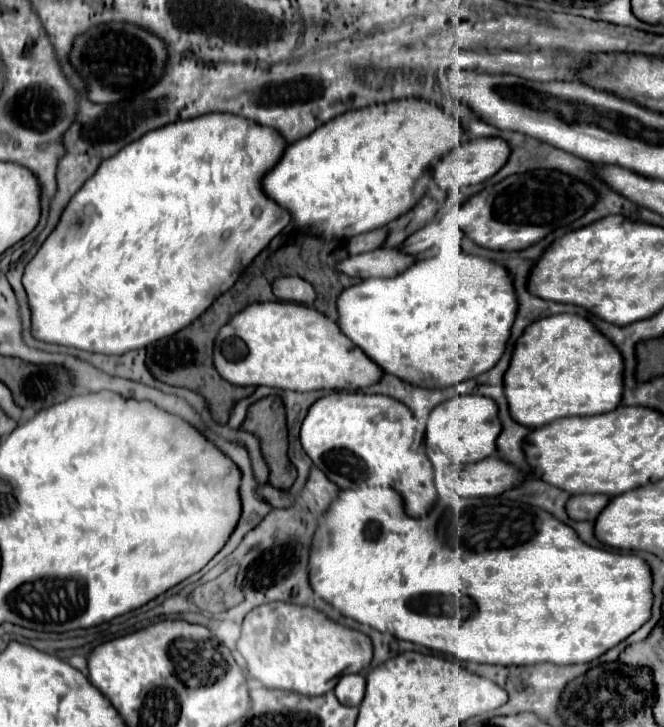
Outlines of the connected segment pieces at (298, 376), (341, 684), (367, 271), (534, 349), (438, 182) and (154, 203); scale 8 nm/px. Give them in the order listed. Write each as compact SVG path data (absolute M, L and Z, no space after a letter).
M290 302L252 304L222 326L216 338L214 366L236 386L270 386L282 390L360 390L382 378L378 368L356 344L342 336L336 322L314 308Z
M348 674L342 676L334 688L336 698L346 704L346 706L360 706L362 698L364 698L364 688L366 688L366 680L360 674Z
M376 248L358 256L350 256L340 262L338 270L348 276L372 278L372 276L394 276L414 264L414 256L404 254L400 248Z
M556 314L542 320L536 320L526 328L526 332L518 338L510 368L504 374L504 390L510 404L510 414L516 422L528 428L540 428L558 418L566 416L590 416L590 414L606 414L620 406L622 390L624 390L624 364L622 354L594 324L578 314Z
M474 138L474 140L468 140L466 146L454 148L446 158L442 158L442 162L438 162L434 166L432 184L452 192L452 190L462 188L466 184L484 182L486 178L494 176L508 162L508 158L510 158L510 146L502 138Z
M204 114L204 116L198 116L198 118L192 118L192 120L182 120L182 122L174 122L170 126L164 126L164 128L158 128L154 132L148 132L146 136L134 140L134 144L128 144L126 148L122 148L122 152L118 152L116 156L104 160L100 164L100 168L96 170L96 174L78 190L78 194L70 200L70 204L66 206L56 230L48 236L48 240L40 246L40 250L36 252L36 256L30 260L30 264L26 266L26 272L24 272L24 278L22 278L22 284L26 288L26 294L28 294L28 302L30 302L30 308L32 308L32 332L38 340L44 340L44 342L56 342L56 344L66 344L66 346L72 346L72 348L78 348L78 350L86 350L86 352L102 352L102 354L124 354L128 350L136 350L136 348L144 348L148 346L150 342L154 340L160 340L160 338L166 338L166 336L172 336L174 332L186 328L190 322L194 322L220 294L224 294L226 290L230 290L234 286L234 282L238 280L240 272L238 272L238 252L248 252L248 266L250 262L270 244L270 240L280 234L292 220L290 212L286 208L282 208L280 204L276 204L272 198L268 198L262 190L262 178L272 170L274 164L278 164L278 160L282 158L286 150L286 140L282 140L282 136L278 136L278 132L274 132L274 128L266 128L266 126L260 126L252 120L246 120L246 118L240 118L240 116L234 116L234 114Z

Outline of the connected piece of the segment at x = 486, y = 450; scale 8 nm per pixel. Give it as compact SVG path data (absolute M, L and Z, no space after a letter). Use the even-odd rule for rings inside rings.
M456 394L452 400L436 406L426 422L426 448L432 462L468 464L478 462L496 452L496 438L502 432L498 418L498 406L486 396L462 396Z

